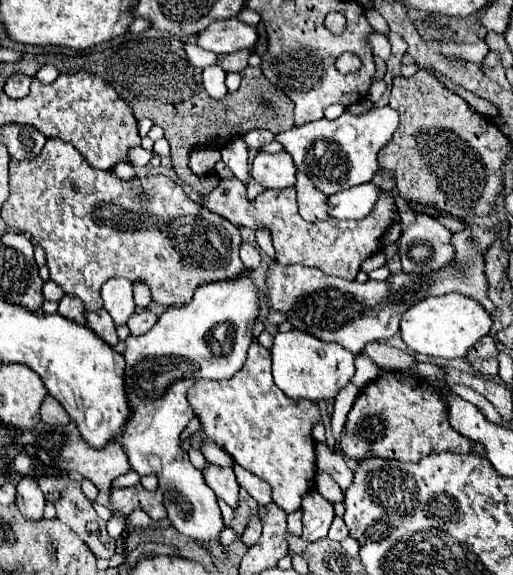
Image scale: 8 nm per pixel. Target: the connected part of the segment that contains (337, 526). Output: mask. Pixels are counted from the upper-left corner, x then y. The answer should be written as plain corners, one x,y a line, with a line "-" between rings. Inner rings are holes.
335,517
333,523
331,523
331,529
329,529
329,537
331,537
333,541
341,541
341,539
345,539
347,535
349,535
349,531
347,531
347,527
345,527
345,521
343,521
341,517

